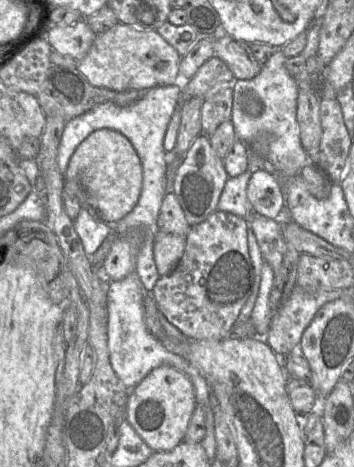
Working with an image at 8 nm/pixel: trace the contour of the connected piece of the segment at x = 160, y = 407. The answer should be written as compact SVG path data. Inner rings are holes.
M161 365L130 391L125 420L153 451L169 451L184 440L196 405L191 380L181 371Z

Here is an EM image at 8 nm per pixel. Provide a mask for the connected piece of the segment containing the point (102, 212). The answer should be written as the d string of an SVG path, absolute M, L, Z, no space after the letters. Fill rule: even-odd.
M103 128L92 132L70 158L65 180L76 182L86 198L86 206L99 219L115 224L129 214L140 198L143 169L129 139L122 133Z

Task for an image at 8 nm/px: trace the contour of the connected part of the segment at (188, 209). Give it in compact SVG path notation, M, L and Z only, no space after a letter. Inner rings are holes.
M201 133L183 156L183 161L172 184L172 191L178 198L190 226L203 222L217 209L228 178L224 160L219 158L213 150L209 137Z

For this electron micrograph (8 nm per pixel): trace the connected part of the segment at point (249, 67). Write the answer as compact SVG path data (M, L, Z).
M228 34L216 35L214 56L227 64L236 80L252 79L263 67L253 55L250 44Z

